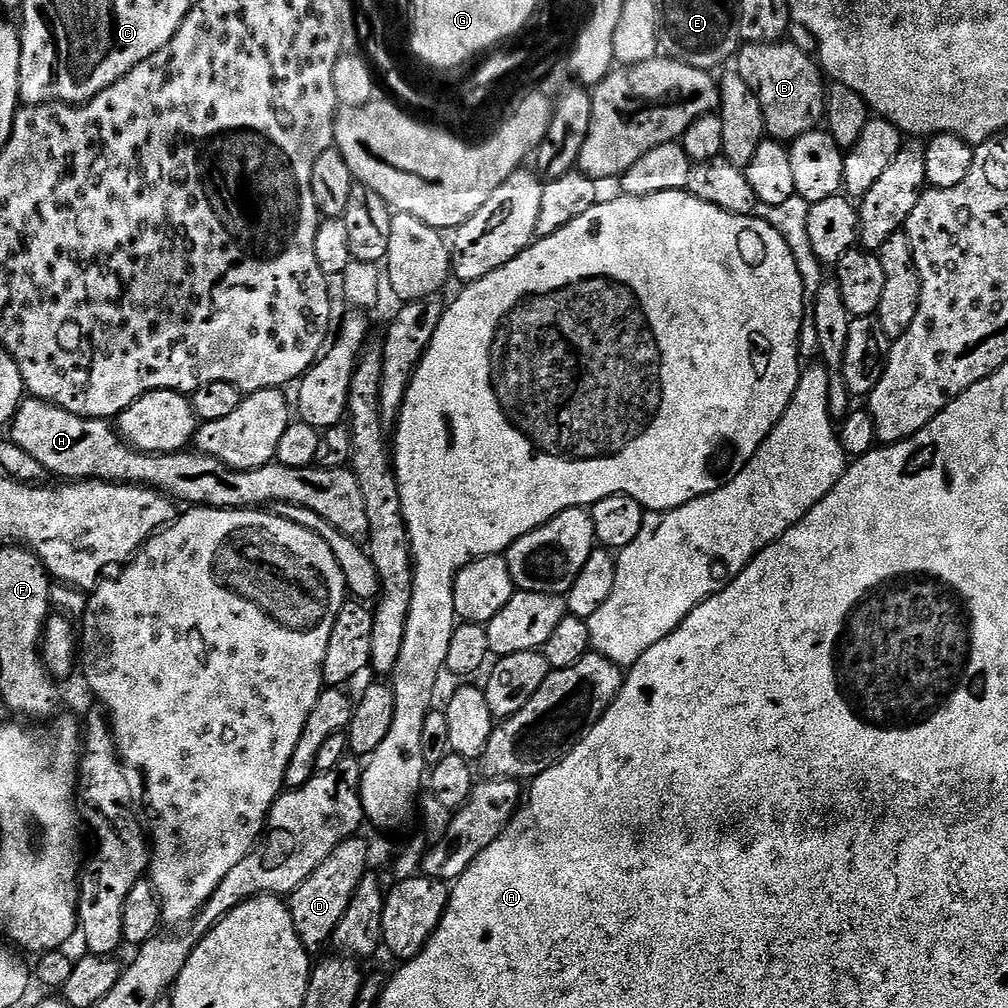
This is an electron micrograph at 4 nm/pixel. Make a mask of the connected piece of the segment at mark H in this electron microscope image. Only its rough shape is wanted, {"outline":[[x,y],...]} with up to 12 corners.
{"outline":[[26,398],[10,440],[48,474],[163,492],[184,506],[310,506],[368,535],[347,467],[234,470],[139,452],[107,419]]}

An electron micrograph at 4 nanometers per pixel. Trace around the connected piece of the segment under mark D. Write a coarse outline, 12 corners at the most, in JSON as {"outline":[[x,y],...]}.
{"outline":[[344,840],[287,906],[308,953],[329,947],[358,882],[367,842]]}

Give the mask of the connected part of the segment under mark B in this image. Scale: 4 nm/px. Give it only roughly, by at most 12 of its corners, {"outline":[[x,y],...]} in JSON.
{"outline":[[791,42],[744,44],[735,71],[765,133],[791,142],[824,120],[825,73]]}

